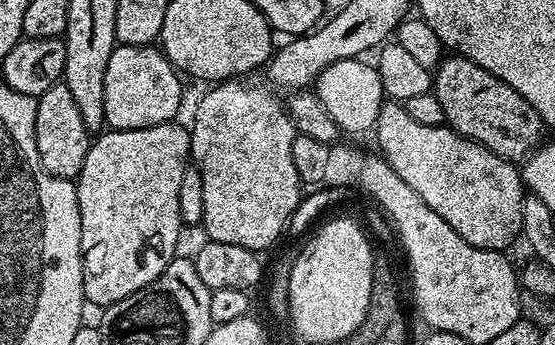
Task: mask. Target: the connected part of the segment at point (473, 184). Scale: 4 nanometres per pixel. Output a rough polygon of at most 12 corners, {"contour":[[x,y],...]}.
{"contour":[[385,101],[396,174],[474,248],[521,235],[521,171]]}

